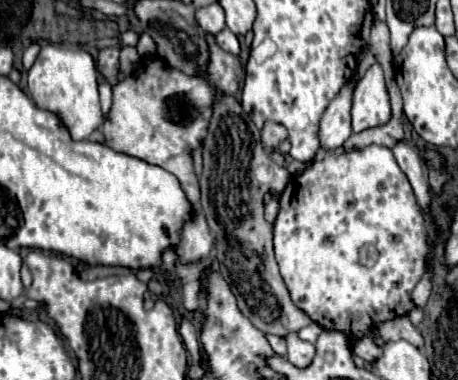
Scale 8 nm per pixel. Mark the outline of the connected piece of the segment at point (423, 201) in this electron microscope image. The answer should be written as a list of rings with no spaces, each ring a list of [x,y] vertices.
[[[400,141],[394,149],[394,157],[400,165],[400,169],[406,173],[416,197],[418,197],[418,203],[420,207],[424,209],[424,213],[430,213],[430,201],[432,201],[432,193],[430,193],[430,187],[424,179],[424,173],[422,173],[422,163],[420,163],[420,157],[416,153],[416,149],[408,143],[408,141]]]

